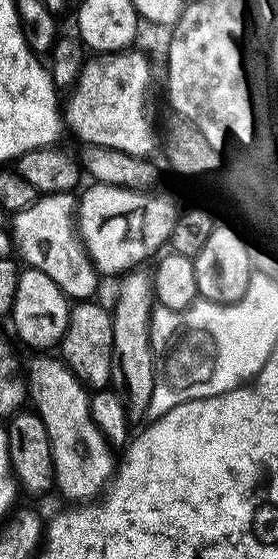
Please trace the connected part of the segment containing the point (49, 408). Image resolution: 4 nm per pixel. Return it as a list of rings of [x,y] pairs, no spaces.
[[[49,354],[30,356],[33,357],[25,364],[23,384],[32,411],[43,418],[43,426],[47,426],[56,491],[61,491],[65,500],[96,501],[109,488],[115,475],[115,452],[91,418],[90,393],[60,359],[52,360]]]

